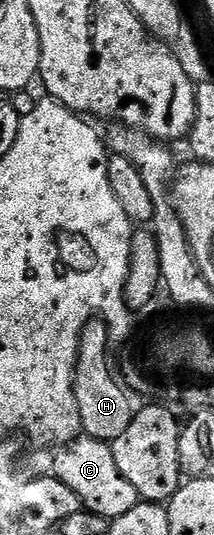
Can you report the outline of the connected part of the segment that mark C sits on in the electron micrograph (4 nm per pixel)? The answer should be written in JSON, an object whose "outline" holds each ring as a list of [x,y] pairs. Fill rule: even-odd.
{"outline":[[[85,435],[69,441],[56,453],[54,475],[62,483],[66,483],[66,487],[70,487],[74,495],[78,495],[81,506],[94,515],[115,519],[126,515],[126,511],[133,509],[142,500],[138,491],[134,491],[130,479],[126,479],[126,475],[118,471],[118,463],[114,463],[112,447],[107,441]]]}

